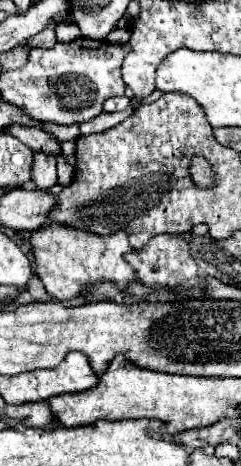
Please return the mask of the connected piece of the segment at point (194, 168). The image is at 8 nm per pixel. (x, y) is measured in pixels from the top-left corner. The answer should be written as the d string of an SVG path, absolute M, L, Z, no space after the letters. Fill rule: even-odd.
M194 156L192 164L190 164L190 172L192 172L198 188L212 188L214 186L214 172L212 172L210 164L206 164L206 160L202 160L200 156Z

